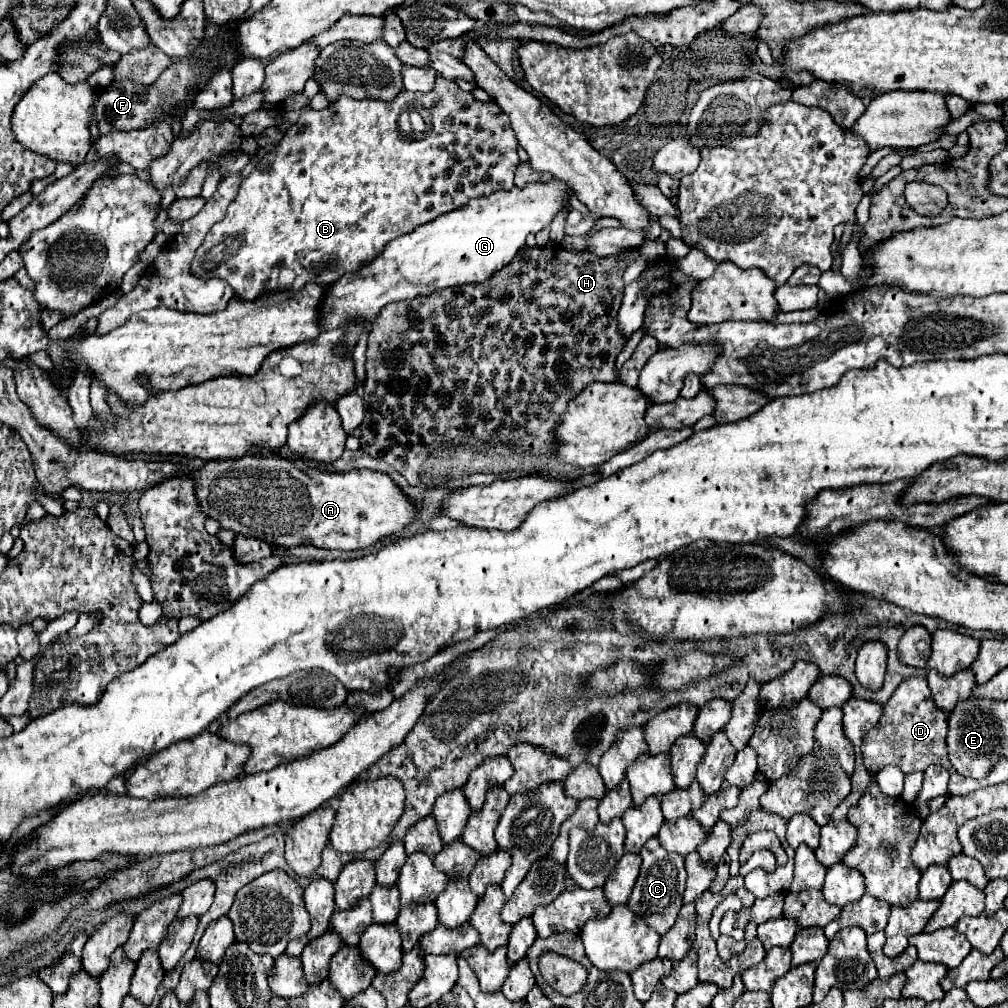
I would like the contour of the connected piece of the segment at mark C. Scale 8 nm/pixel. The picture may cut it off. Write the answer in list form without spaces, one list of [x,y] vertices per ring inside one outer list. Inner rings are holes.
[[[651,838],[645,842],[645,848],[641,850],[641,872],[637,878],[637,884],[629,896],[627,906],[649,926],[653,928],[659,936],[663,936],[669,928],[673,928],[677,914],[683,906],[683,892],[685,892],[685,880],[687,880],[687,872],[685,872],[685,864],[683,858],[677,854],[667,852],[657,838]]]

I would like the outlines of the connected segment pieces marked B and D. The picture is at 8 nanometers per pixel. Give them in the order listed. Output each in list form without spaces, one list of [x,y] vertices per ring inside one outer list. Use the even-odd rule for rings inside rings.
[[[437,76],[437,84],[433,88],[433,92],[421,94],[421,92],[401,92],[401,96],[397,96],[397,100],[393,102],[383,102],[383,100],[353,100],[349,96],[341,96],[337,102],[333,102],[329,108],[325,110],[311,110],[307,108],[307,112],[303,112],[299,116],[299,120],[285,132],[283,140],[277,144],[277,148],[269,154],[265,154],[253,168],[253,172],[243,180],[237,198],[231,202],[231,206],[227,208],[227,214],[221,222],[217,222],[205,236],[205,240],[201,242],[201,246],[195,252],[195,258],[191,262],[191,274],[195,278],[223,278],[225,282],[229,282],[229,286],[235,290],[235,296],[243,302],[253,302],[259,296],[273,292],[277,288],[277,276],[283,268],[291,268],[295,272],[295,280],[291,284],[289,290],[297,292],[301,290],[307,282],[315,282],[315,284],[333,284],[337,282],[343,274],[347,272],[355,272],[357,268],[361,268],[361,264],[367,264],[367,260],[373,260],[373,256],[377,256],[377,252],[381,252],[381,248],[403,234],[409,234],[415,226],[427,224],[431,220],[435,220],[437,216],[457,210],[461,206],[465,206],[471,198],[481,198],[481,196],[489,196],[497,190],[509,190],[513,188],[513,172],[515,166],[519,164],[519,156],[517,156],[517,138],[515,132],[509,128],[509,118],[505,116],[505,112],[501,112],[501,108],[497,104],[493,104],[493,100],[489,102],[479,102],[475,100],[469,92],[463,92],[453,80],[445,80],[443,76]],[[401,112],[409,112],[409,114],[419,114],[425,130],[421,132],[399,132],[397,120],[401,116]]]
[[[925,678],[903,680],[889,702],[883,706],[883,716],[877,726],[887,726],[885,730],[877,730],[887,734],[865,740],[861,748],[863,762],[871,774],[889,764],[899,766],[903,774],[925,770],[931,764],[941,764],[947,770],[951,768],[947,758],[947,714],[935,706]]]

